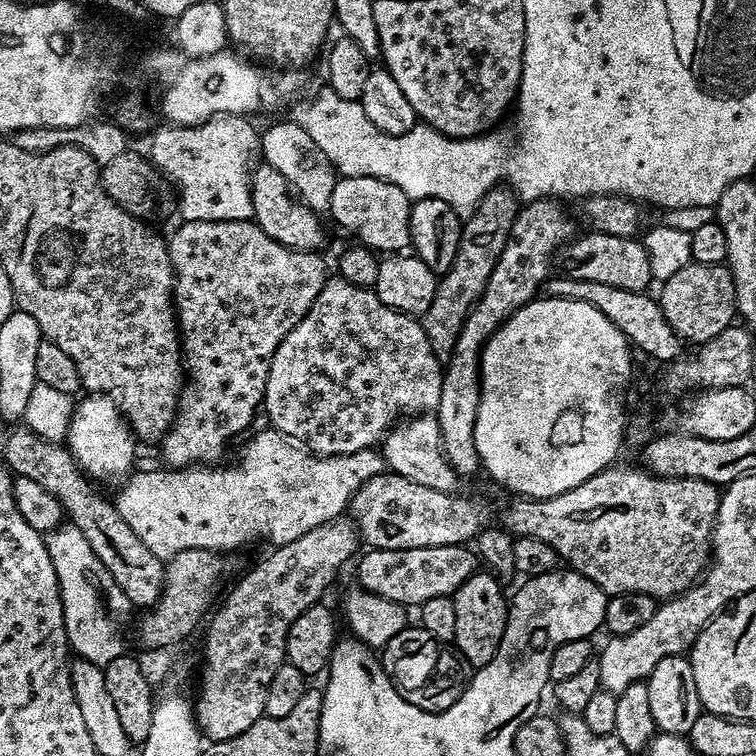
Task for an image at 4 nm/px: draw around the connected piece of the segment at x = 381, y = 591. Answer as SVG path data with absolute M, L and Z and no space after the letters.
M462 544L414 550L374 548L365 553L364 557L359 557L359 587L405 606L419 606L430 598L452 596L460 589L462 582L466 582L466 578L470 578L478 568L477 553L471 547Z

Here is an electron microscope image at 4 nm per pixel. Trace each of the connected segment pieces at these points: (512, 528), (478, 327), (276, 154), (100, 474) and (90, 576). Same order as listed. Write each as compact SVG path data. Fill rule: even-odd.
M609 466L594 474L585 484L548 500L512 498L499 523L513 537L533 536L555 550L573 572L580 572L608 596L623 592L650 594L657 598L679 596L691 588L710 563L712 525L718 514L721 489L694 478L662 478L643 467Z
M556 198L529 200L517 212L511 238L490 274L490 282L486 282L486 290L482 290L478 302L470 310L452 356L446 362L442 398L434 415L442 434L444 457L461 477L472 476L482 468L478 446L474 446L474 422L478 418L480 354L484 351L484 343L512 313L541 295L550 279L548 271L552 268L552 255L555 252L557 255L577 235L578 229L571 214L560 204L563 203Z
M287 122L288 124L272 124L268 129L263 129L260 137L262 156L269 164L273 164L283 174L289 185L298 193L299 199L303 200L313 212L324 214L328 211L330 194L334 190L338 173L332 167L330 158L318 150L318 145L301 124Z
M88 394L85 397L81 404L79 401L72 409L66 447L93 481L101 480L104 484L112 484L115 480L123 481L133 471L132 459L135 458L138 447L132 429L111 398L99 394Z
M61 525L45 535L45 544L58 576L68 645L79 659L104 667L125 653L122 626L129 620L129 612L133 611L134 606L110 578L110 572L99 561L90 542L87 542L77 527ZM103 600L106 600L106 605Z

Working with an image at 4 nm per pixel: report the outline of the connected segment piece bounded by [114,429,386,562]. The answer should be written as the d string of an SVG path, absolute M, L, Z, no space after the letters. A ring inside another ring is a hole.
M266 430L249 440L236 466L133 471L123 481L118 496L114 498L116 509L154 556L165 562L182 550L227 552L260 536L266 537L269 545L280 547L289 545L316 526L339 519L351 505L353 494L370 478L386 470L383 453L377 449L367 448L346 455L316 456L308 449L295 446L280 432Z

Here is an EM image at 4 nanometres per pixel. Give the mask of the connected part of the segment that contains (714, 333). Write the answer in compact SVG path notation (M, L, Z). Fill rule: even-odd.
M691 262L670 278L663 280L659 288L660 309L662 314L666 314L666 322L670 322L673 330L680 335L681 341L688 343L689 340L692 346L710 342L710 338L718 338L718 334L722 334L722 330L733 327L737 319L734 278L730 274L727 263Z

